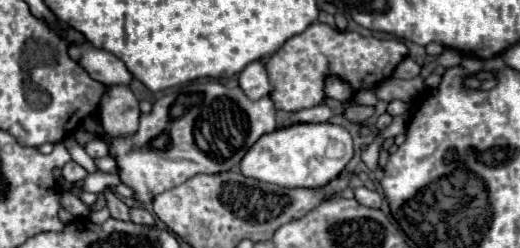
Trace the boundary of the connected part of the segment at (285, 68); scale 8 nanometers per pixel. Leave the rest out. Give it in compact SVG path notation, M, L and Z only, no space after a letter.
M313 22L305 32L289 38L269 60L267 74L271 80L271 98L277 110L297 112L303 108L313 108L321 104L323 80L329 74L335 74L347 80L355 90L369 88L387 80L395 66L407 56L407 46L397 38L375 38L363 36L359 32L339 32L321 22Z

